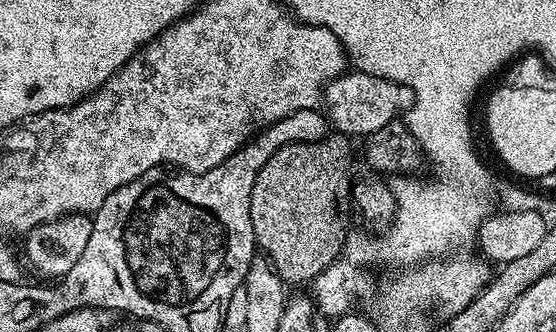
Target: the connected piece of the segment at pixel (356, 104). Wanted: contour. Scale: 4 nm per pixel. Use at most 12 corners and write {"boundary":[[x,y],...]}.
{"boundary":[[352,69],[323,91],[333,128],[356,139],[410,111],[407,86]]}

